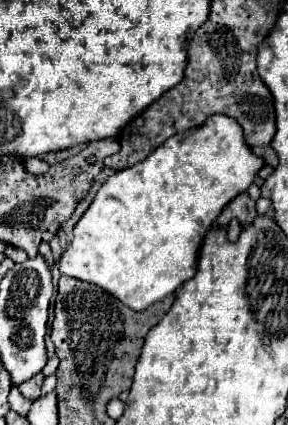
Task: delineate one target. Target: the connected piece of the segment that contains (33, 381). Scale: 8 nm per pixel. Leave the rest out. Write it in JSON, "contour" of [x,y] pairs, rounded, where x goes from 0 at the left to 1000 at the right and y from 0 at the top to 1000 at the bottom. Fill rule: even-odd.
{"contour":[[[128,878],[122,887],[108,887],[101,896],[87,896],[87,901],[73,901],[66,906],[66,920],[87,929],[87,934],[101,934],[101,939],[128,939],[135,934],[135,925],[142,925],[142,901],[149,901],[149,878]]]}

